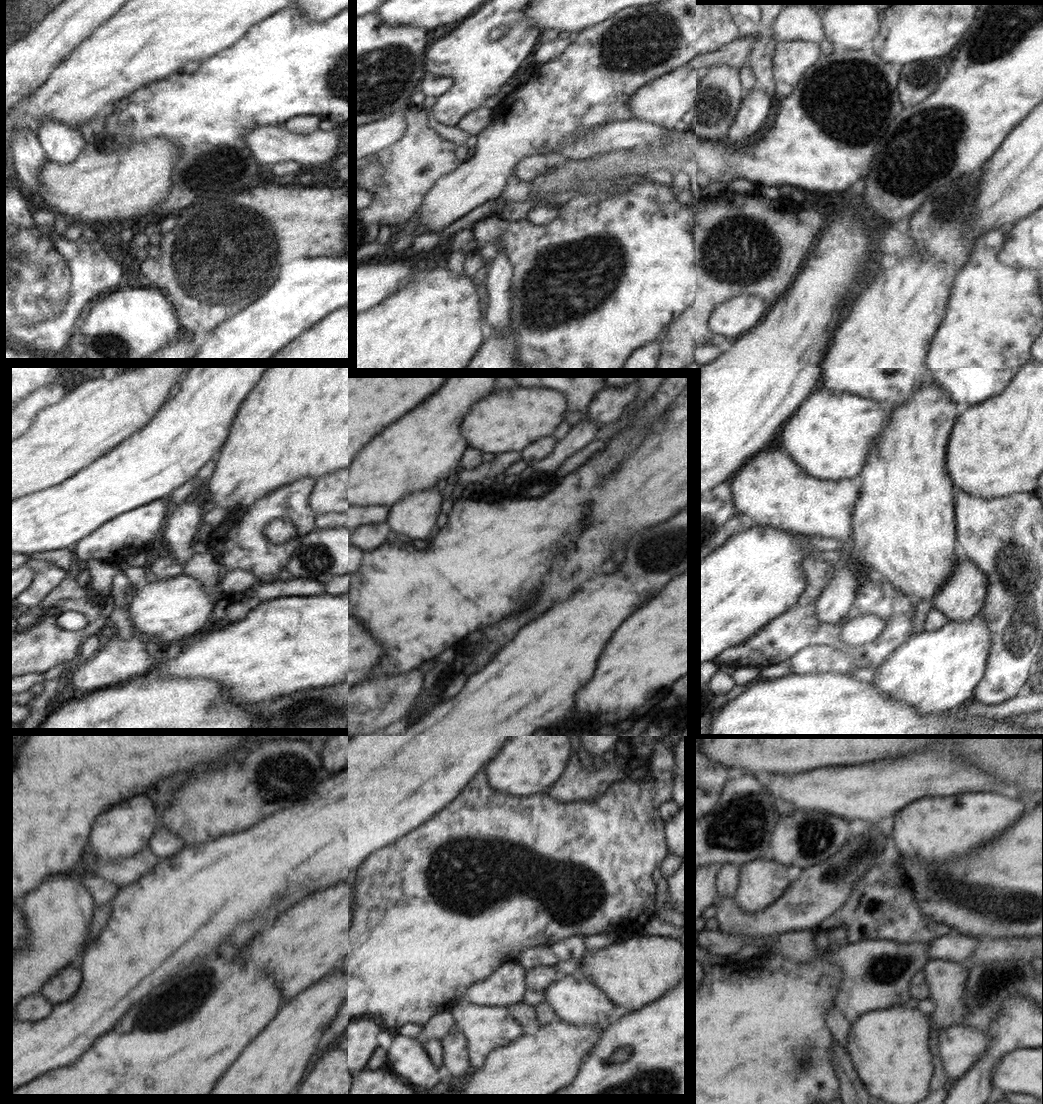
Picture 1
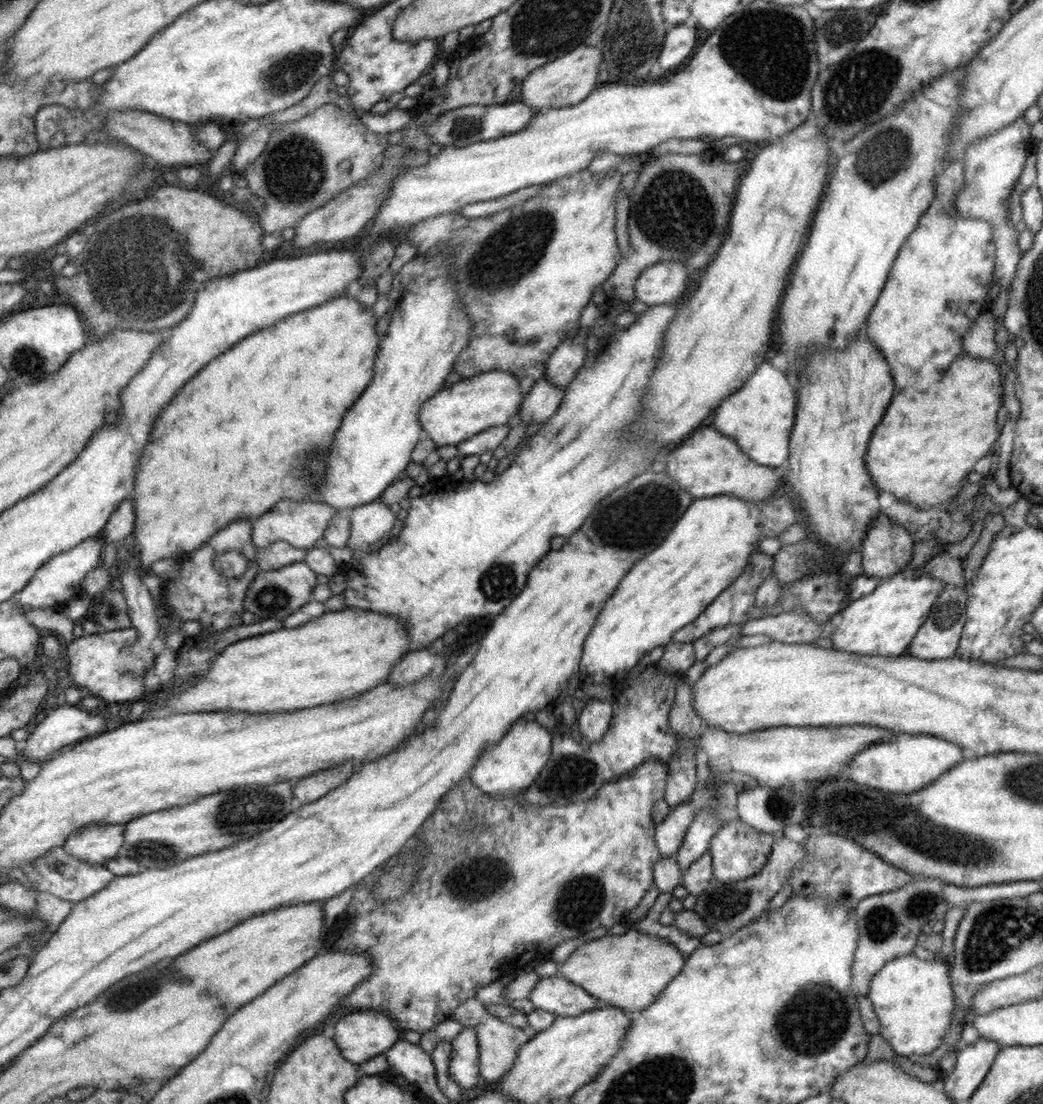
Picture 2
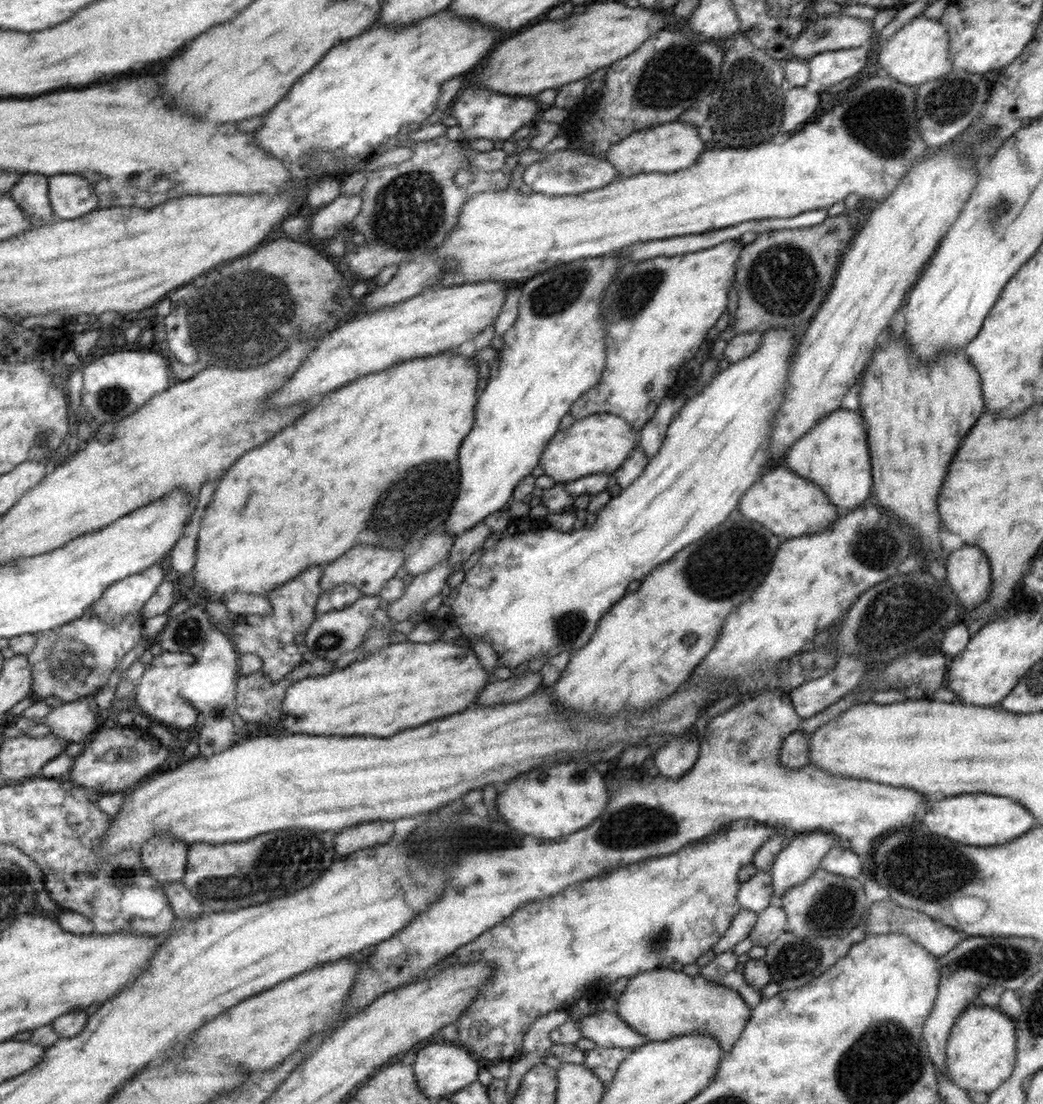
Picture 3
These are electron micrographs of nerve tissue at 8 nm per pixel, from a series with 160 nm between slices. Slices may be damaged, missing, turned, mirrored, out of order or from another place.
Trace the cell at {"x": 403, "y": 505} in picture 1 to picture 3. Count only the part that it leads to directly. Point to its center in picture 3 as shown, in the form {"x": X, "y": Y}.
{"x": 426, "y": 585}

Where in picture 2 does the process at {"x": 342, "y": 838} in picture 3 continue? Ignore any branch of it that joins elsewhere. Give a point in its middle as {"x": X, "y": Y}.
{"x": 318, "y": 785}

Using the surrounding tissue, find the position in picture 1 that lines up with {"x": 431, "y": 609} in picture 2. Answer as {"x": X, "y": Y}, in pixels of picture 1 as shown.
{"x": 446, "y": 615}

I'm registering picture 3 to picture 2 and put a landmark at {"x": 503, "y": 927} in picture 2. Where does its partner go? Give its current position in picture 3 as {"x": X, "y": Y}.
{"x": 575, "y": 967}

